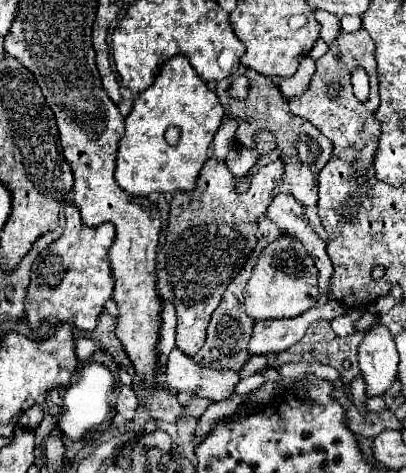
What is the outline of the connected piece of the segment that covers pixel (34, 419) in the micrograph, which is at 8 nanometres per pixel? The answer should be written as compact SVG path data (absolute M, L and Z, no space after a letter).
M34 404L32 408L28 408L28 412L24 412L24 416L20 416L18 426L24 428L24 430L36 430L38 424L42 422L42 414L44 414L42 408Z

